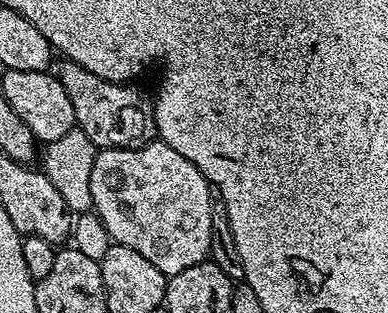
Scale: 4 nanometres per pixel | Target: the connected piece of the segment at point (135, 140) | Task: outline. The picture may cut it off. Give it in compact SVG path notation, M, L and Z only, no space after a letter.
M67 60L61 63L60 67L55 67L54 73L62 88L66 88L66 96L70 96L75 129L86 132L96 147L100 150L137 150L157 137L153 99L148 97L144 102L136 102L141 89L139 85L125 84L120 92L118 82L94 76L94 72L82 68L82 64Z

